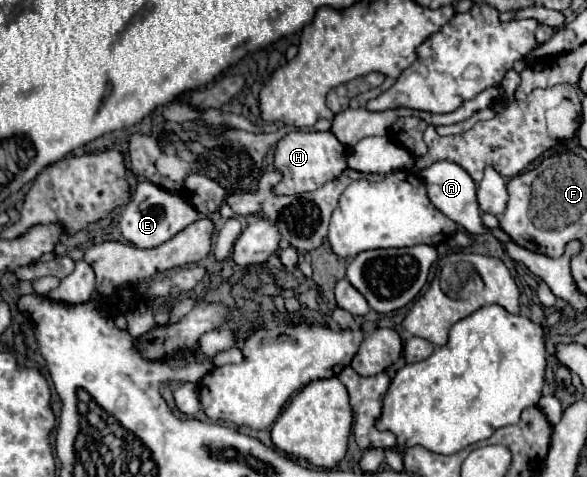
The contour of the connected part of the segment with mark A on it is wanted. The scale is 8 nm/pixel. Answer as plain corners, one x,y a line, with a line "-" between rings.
441,160
441,162
435,162
433,166
425,168
419,172
419,176
425,180
427,184
427,192
429,192
429,200
431,204
441,210
447,218
451,218
453,222
457,222
461,228
465,228
469,234
491,234
495,236
497,240
501,240
503,244
509,242
511,238
501,230
501,228
487,228
481,220
481,210
479,210
479,202
477,202
477,188
475,188
475,182
473,178
455,162
449,162
449,160

